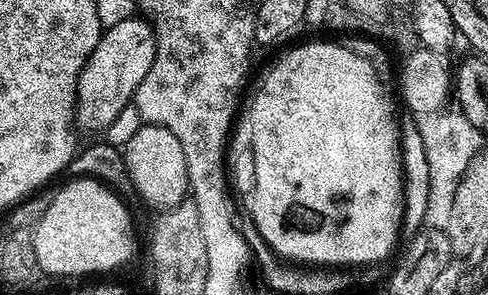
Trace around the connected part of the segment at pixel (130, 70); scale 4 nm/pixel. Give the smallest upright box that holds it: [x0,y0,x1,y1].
[76,16,154,132]

